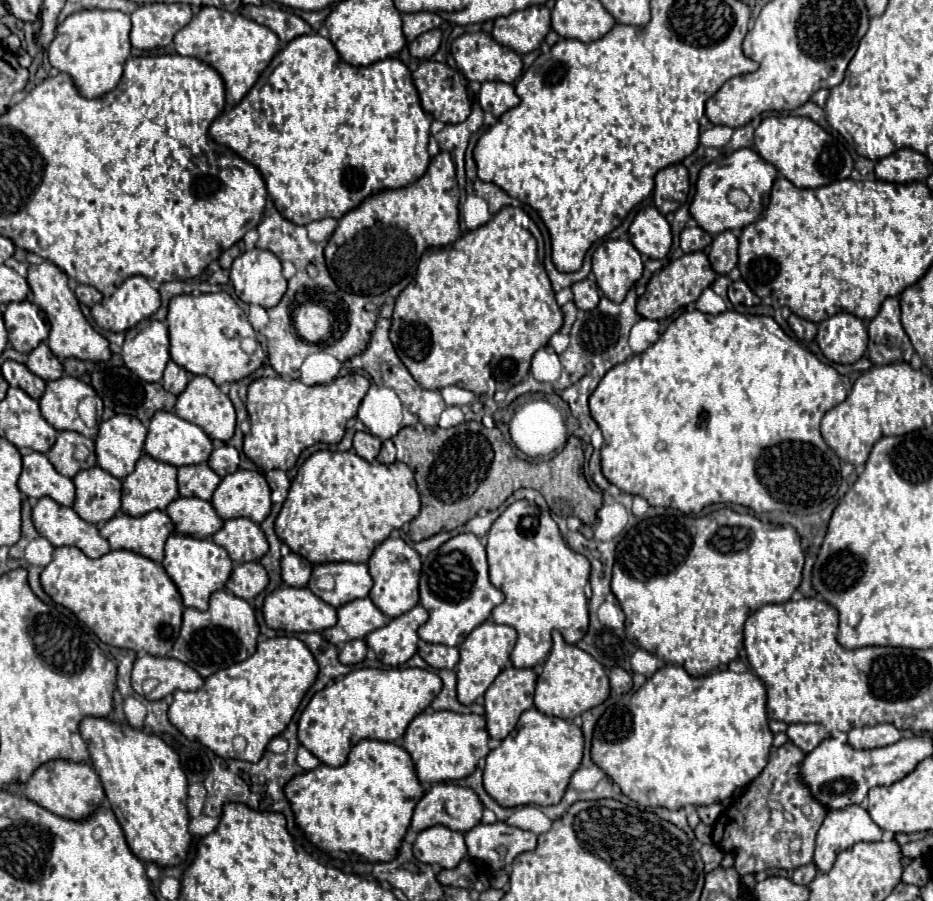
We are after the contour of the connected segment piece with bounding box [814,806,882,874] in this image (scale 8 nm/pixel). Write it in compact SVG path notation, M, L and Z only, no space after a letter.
M848 806L840 810L828 810L814 850L814 864L820 874L830 872L840 850L854 846L856 842L876 842L882 840L882 830L870 814L860 806Z

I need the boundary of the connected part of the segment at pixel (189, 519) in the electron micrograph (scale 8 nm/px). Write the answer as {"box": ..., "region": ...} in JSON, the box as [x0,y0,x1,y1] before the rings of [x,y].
{"box":[166,496,224,538],"region":[[[180,496],[166,508],[166,514],[180,534],[194,538],[212,538],[224,526],[224,520],[216,514],[212,504],[200,498]]]}

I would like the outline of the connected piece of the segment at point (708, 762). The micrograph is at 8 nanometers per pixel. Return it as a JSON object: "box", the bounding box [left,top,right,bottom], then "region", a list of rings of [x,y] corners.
{"box":[592,664,774,810],"region":[[[668,664],[660,668],[652,678],[644,682],[640,690],[636,690],[628,702],[614,704],[606,708],[602,718],[598,720],[594,728],[594,742],[592,742],[592,760],[620,786],[622,794],[626,794],[630,800],[642,804],[642,806],[664,806],[668,810],[678,810],[684,808],[686,804],[692,806],[710,806],[716,802],[724,802],[734,794],[734,790],[748,786],[760,772],[764,770],[764,764],[768,764],[768,756],[772,750],[772,740],[774,734],[768,728],[768,716],[766,716],[766,686],[754,672],[744,672],[736,674],[732,670],[722,670],[722,672],[712,672],[706,676],[690,676],[684,668],[676,664]]]}

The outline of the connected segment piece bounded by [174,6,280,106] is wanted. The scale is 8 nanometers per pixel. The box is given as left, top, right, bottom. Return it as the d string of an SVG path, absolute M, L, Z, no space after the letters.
M204 6L192 18L192 22L174 36L174 46L180 56L198 58L218 70L226 86L226 102L230 106L236 106L256 84L258 76L270 64L274 54L280 50L280 40L270 28L248 20L242 14L230 14L222 8Z

